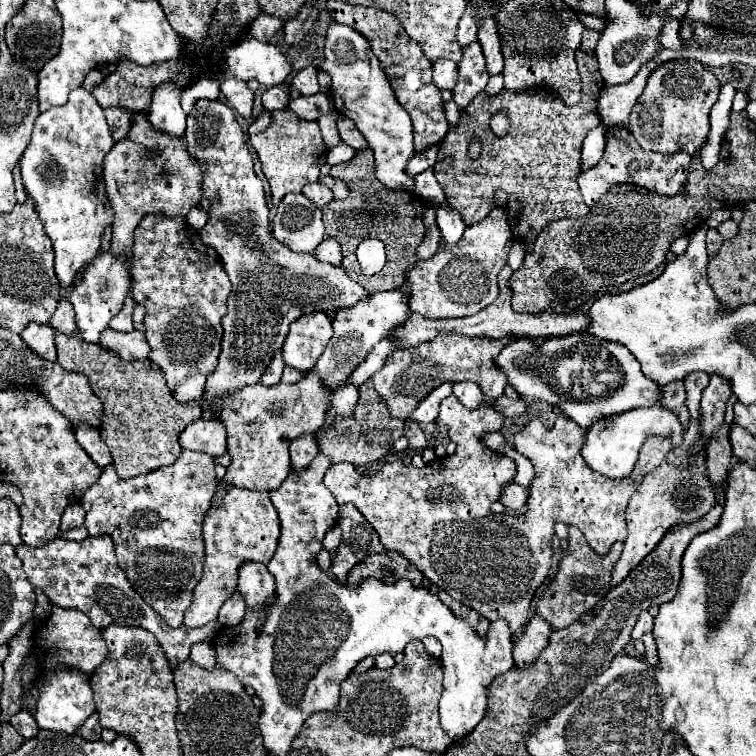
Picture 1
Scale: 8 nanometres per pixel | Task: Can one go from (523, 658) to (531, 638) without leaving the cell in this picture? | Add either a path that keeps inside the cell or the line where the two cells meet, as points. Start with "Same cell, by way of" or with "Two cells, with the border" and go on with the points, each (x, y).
Same cell, by way of (525, 647)

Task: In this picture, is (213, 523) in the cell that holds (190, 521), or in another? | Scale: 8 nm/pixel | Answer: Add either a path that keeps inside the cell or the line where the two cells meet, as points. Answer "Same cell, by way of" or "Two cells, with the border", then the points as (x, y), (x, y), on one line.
Two cells, with the border (191, 601), (194, 588), (202, 577), (205, 560), (203, 517), (206, 517), (211, 505)

